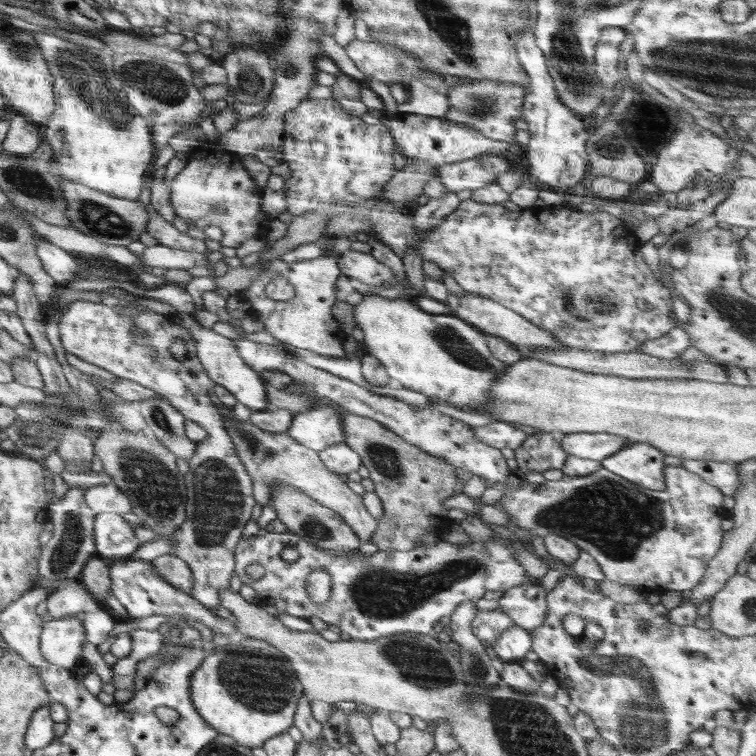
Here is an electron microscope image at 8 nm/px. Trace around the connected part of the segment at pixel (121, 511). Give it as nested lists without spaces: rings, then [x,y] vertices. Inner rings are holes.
[[[114,483],[88,487],[84,502],[96,514],[111,513],[130,517],[130,499]]]

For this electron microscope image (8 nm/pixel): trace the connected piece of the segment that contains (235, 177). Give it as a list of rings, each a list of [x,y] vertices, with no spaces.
[[[206,158],[206,164],[186,164],[182,172],[174,178],[171,184],[171,203],[173,204],[175,214],[185,220],[187,225],[186,233],[192,238],[204,240],[207,236],[204,234],[206,226],[218,226],[224,232],[220,241],[221,246],[238,248],[246,240],[252,240],[265,236],[270,219],[262,212],[260,197],[263,188],[257,185],[250,177],[250,174],[242,163],[232,164],[230,160],[220,160],[220,158]]]

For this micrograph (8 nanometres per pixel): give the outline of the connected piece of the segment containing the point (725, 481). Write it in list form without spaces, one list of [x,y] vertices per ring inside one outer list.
[[[683,459],[681,466],[688,472],[697,474],[704,482],[711,484],[724,495],[732,497],[741,487],[739,474],[731,463]]]

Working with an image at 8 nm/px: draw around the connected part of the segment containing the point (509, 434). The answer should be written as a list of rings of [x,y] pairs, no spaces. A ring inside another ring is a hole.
[[[503,421],[480,426],[480,428],[473,428],[473,426],[468,426],[468,428],[472,430],[472,436],[476,440],[480,440],[480,443],[499,449],[501,452],[504,448],[514,451],[518,446],[522,445],[522,442],[528,436],[526,432],[517,430]]]

